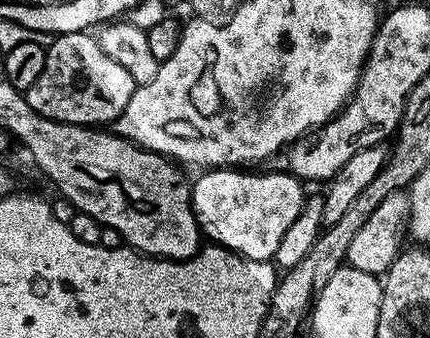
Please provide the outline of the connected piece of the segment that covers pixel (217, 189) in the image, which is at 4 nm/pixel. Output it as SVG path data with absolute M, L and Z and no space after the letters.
M205 169L197 180L192 180L193 216L197 219L202 236L210 244L225 247L248 259L263 261L272 260L275 249L279 249L279 241L283 241L283 233L291 226L291 221L299 217L301 206L305 204L307 191L304 191L302 180L284 170L273 171L270 175L252 175L249 169Z

